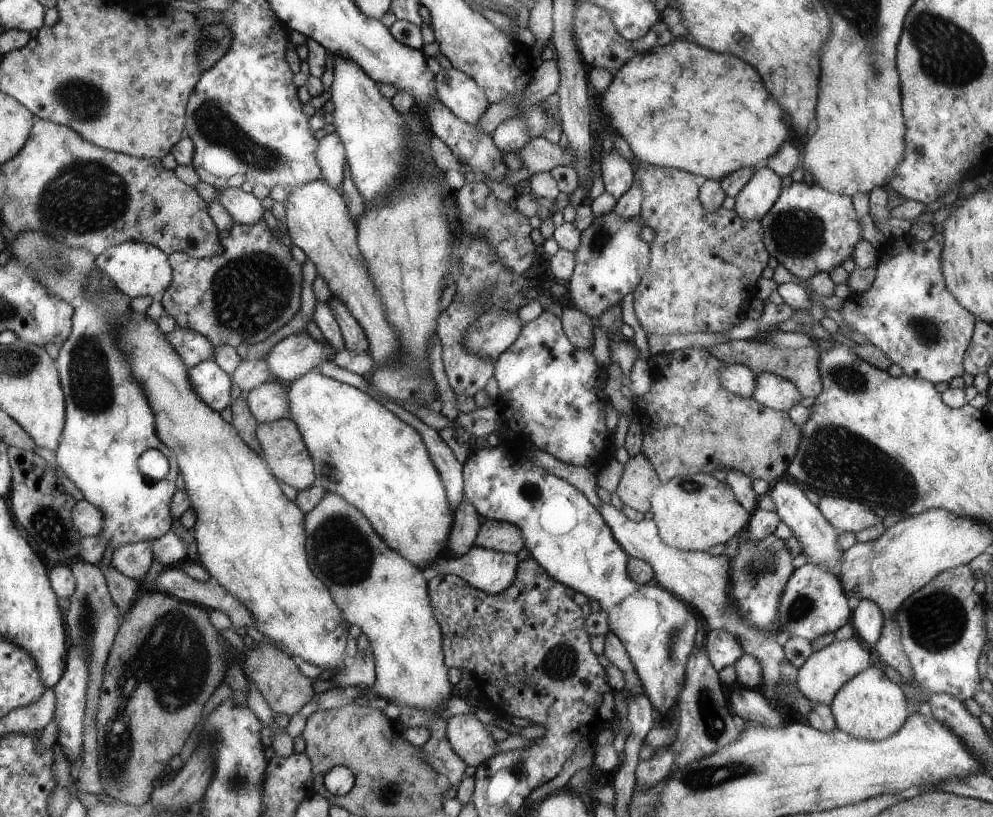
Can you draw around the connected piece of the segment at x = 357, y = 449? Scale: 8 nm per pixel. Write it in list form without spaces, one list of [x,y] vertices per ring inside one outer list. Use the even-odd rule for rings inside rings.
[[[310,370],[286,386],[287,418],[294,420],[300,428],[315,464],[315,477],[320,478],[324,490],[340,494],[340,498],[356,506],[371,522],[376,534],[381,535],[392,550],[403,555],[418,570],[424,572],[432,562],[440,562],[449,556],[448,538],[454,524],[452,506],[448,502],[447,487],[420,432],[388,410],[376,397],[328,378],[319,370]]]

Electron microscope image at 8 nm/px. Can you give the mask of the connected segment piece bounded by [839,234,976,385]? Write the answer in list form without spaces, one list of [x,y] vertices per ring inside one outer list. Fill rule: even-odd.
[[[935,234],[927,241],[918,242],[912,236],[905,236],[900,240],[886,239],[885,243],[882,244],[880,248],[878,248],[878,264],[876,265],[876,274],[874,279],[874,284],[868,288],[868,292],[866,294],[862,294],[862,296],[850,296],[842,302],[842,308],[840,308],[839,312],[842,313],[842,318],[844,318],[844,322],[850,326],[850,328],[854,328],[856,332],[860,332],[860,334],[864,334],[866,338],[868,338],[868,342],[870,344],[877,346],[884,352],[890,360],[894,364],[898,364],[900,368],[902,368],[902,372],[904,375],[910,376],[910,378],[922,378],[924,380],[928,380],[928,382],[932,382],[932,384],[938,384],[938,382],[948,382],[950,383],[952,378],[955,376],[964,376],[965,370],[963,366],[964,354],[966,354],[966,350],[968,350],[968,344],[972,340],[972,334],[974,333],[974,326],[976,322],[976,317],[968,312],[963,306],[960,306],[958,299],[948,290],[947,284],[944,282],[943,276],[943,244],[944,238],[941,234]]]

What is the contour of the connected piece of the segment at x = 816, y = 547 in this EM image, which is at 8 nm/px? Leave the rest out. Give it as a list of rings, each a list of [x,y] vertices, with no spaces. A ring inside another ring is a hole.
[[[779,479],[778,482],[770,486],[769,493],[770,498],[776,504],[776,512],[780,520],[790,528],[793,533],[792,536],[796,540],[800,540],[800,546],[802,546],[801,554],[806,558],[808,564],[816,564],[816,566],[822,564],[830,572],[838,575],[840,572],[840,560],[842,560],[842,554],[844,554],[838,544],[840,531],[834,528],[824,518],[824,514],[820,512],[820,509],[808,500],[805,490],[802,490],[796,483],[792,483],[791,480],[786,482]]]

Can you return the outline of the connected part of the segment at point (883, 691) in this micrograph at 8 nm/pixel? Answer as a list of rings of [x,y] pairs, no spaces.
[[[870,666],[857,674],[848,684],[836,693],[835,700],[830,704],[836,726],[844,734],[860,738],[860,740],[884,740],[898,732],[910,713],[907,697],[903,687],[887,677],[880,668]]]

